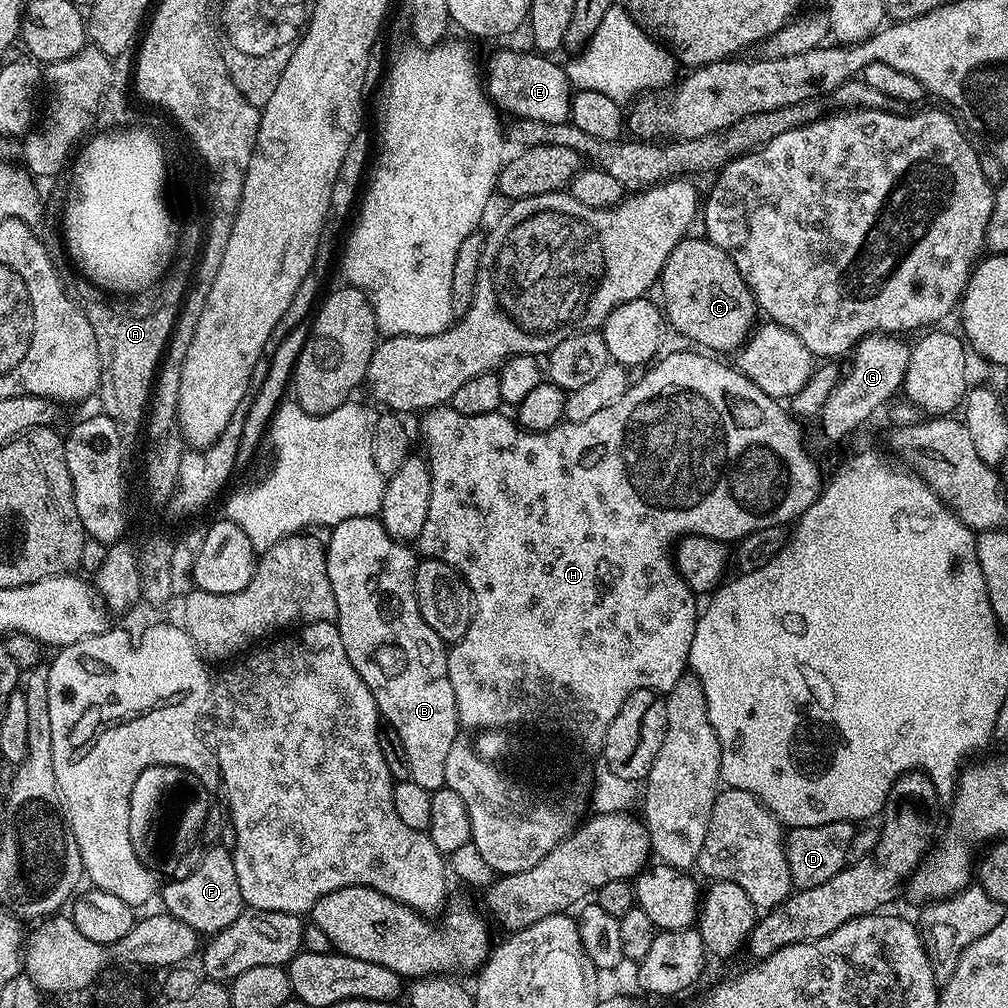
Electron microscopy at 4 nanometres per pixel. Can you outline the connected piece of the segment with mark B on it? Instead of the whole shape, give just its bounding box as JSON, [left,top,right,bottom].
[326,516,461,792]

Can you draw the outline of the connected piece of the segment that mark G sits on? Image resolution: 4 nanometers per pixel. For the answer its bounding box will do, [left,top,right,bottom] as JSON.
[818,332,912,443]

